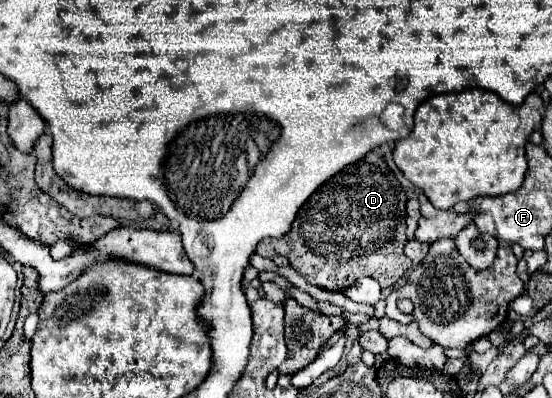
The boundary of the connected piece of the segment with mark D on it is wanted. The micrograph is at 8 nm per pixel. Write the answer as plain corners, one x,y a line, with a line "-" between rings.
368,152
362,160
346,166
342,172
326,180
298,210
292,228
280,238
264,238
258,242
256,252
264,258
268,254
284,254
290,260
290,266
306,278
308,284
314,284
324,290
342,292
352,286
358,278
370,276
380,282
382,288
396,286
410,268
410,260
402,252
406,244
406,194
384,158
376,152

